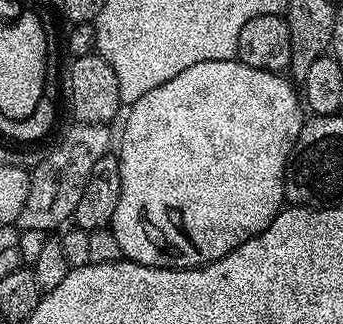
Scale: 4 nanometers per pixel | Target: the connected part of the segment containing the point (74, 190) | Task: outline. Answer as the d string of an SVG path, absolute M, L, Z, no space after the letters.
M76 122L74 124L75 127L71 127L67 132L63 135L63 140L60 141L59 144L56 145L55 148L52 149L48 155L44 154L42 158L40 158L39 166L34 168L31 171L31 188L29 189L29 201L25 201L25 209L21 209L21 217L19 218L18 226L22 228L24 231L28 231L29 229L37 229L38 231L42 231L44 233L55 233L60 230L64 226L63 222L70 220L72 216L74 216L75 210L77 209L77 201L81 201L81 193L85 193L85 181L89 181L89 173L93 173L93 165L97 165L97 161L101 161L101 157L105 154L108 154L112 150L113 147L113 139L111 143L111 127L101 124L101 123L80 123Z

